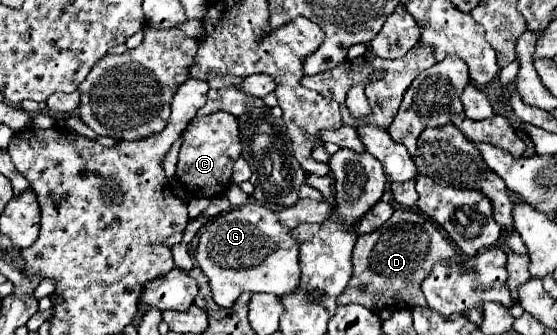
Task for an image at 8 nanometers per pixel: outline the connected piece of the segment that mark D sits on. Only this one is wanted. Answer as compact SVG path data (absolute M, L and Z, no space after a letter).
M395 209L391 219L383 223L375 233L359 235L351 263L353 275L345 291L339 295L337 305L357 303L371 311L395 307L425 307L425 297L421 291L421 281L431 273L433 265L439 261L461 263L461 255L445 239L445 235L423 215L411 213L407 209Z

